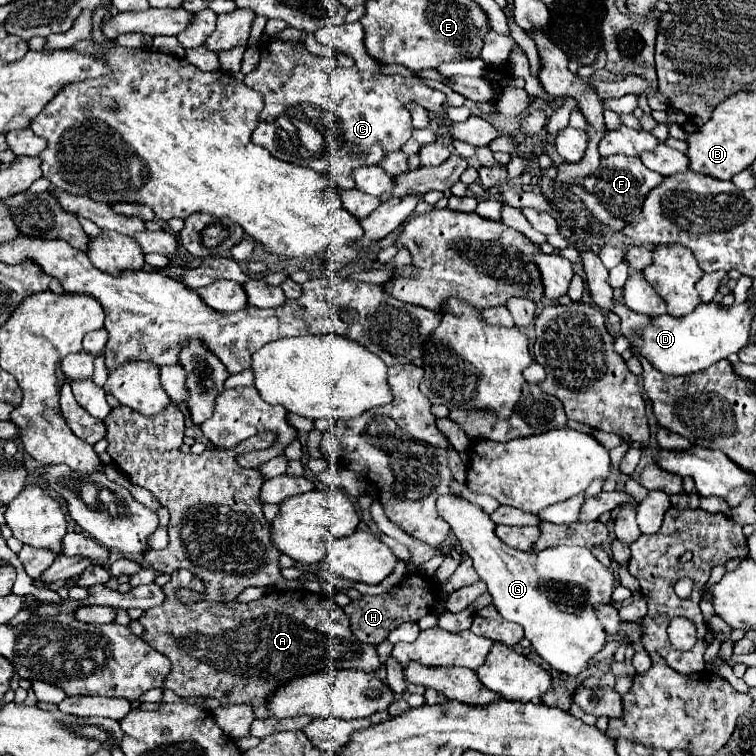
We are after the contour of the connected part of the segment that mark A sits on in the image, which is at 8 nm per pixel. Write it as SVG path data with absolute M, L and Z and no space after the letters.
M174 571L172 579L162 587L166 599L162 605L146 609L140 617L144 627L142 639L166 655L172 663L172 671L164 679L164 687L168 689L202 689L200 697L212 697L222 701L222 705L234 703L250 703L254 707L256 717L268 717L266 699L280 685L296 679L298 675L310 675L324 669L362 669L376 671L382 667L376 655L374 645L362 645L350 633L350 621L346 621L346 613L338 607L330 597L310 593L306 589L296 591L270 591L260 599L250 603L238 601L200 601L182 605L176 599L176 591L180 587L192 587L196 591L204 591L202 579L198 579L190 571Z

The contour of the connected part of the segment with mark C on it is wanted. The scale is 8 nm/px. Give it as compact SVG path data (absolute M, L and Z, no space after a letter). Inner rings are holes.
M270 41L262 49L258 67L244 77L244 83L248 87L260 91L264 97L264 109L258 117L258 127L252 133L252 143L268 149L270 155L280 161L308 167L318 173L334 171L334 173L350 177L352 169L358 169L362 165L376 165L382 159L382 155L386 155L390 151L400 151L402 143L406 139L410 139L410 133L412 133L412 119L406 109L408 101L422 105L426 111L446 111L448 117L452 113L452 107L446 107L446 95L440 93L438 89L430 89L424 83L420 83L416 79L406 79L402 75L382 75L382 73L360 71L356 67L342 67L336 61L336 57L312 55L304 47L304 43ZM292 117L308 123L318 133L322 133L324 143L318 153L312 153L312 155L294 155L292 153L292 125L288 123L288 121L292 121Z

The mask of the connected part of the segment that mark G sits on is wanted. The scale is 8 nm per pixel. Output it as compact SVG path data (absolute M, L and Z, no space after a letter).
M450 493L440 495L436 501L436 509L440 517L450 525L452 533L458 537L464 553L470 555L474 561L474 569L480 579L488 585L488 593L494 599L494 607L498 613L512 623L524 627L526 639L530 639L536 653L550 663L556 671L566 675L578 675L588 667L588 661L604 647L606 633L596 619L594 607L598 603L610 603L612 597L612 573L606 569L586 547L548 547L544 551L518 551L504 545L496 533L492 519L474 503Z

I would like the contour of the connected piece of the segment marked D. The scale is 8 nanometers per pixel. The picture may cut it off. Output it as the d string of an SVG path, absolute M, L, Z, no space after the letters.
M714 301L702 303L698 309L694 309L694 313L680 319L670 315L650 317L650 323L634 333L630 349L664 375L688 375L702 371L746 347L752 319L754 313L748 303L732 307L722 307Z

